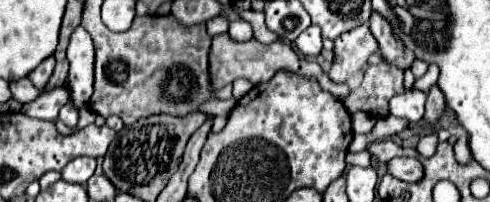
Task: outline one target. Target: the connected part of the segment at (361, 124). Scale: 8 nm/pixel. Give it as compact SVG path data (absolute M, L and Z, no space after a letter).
M355 113L351 119L353 119L353 133L371 133L371 129L377 121L367 113Z

